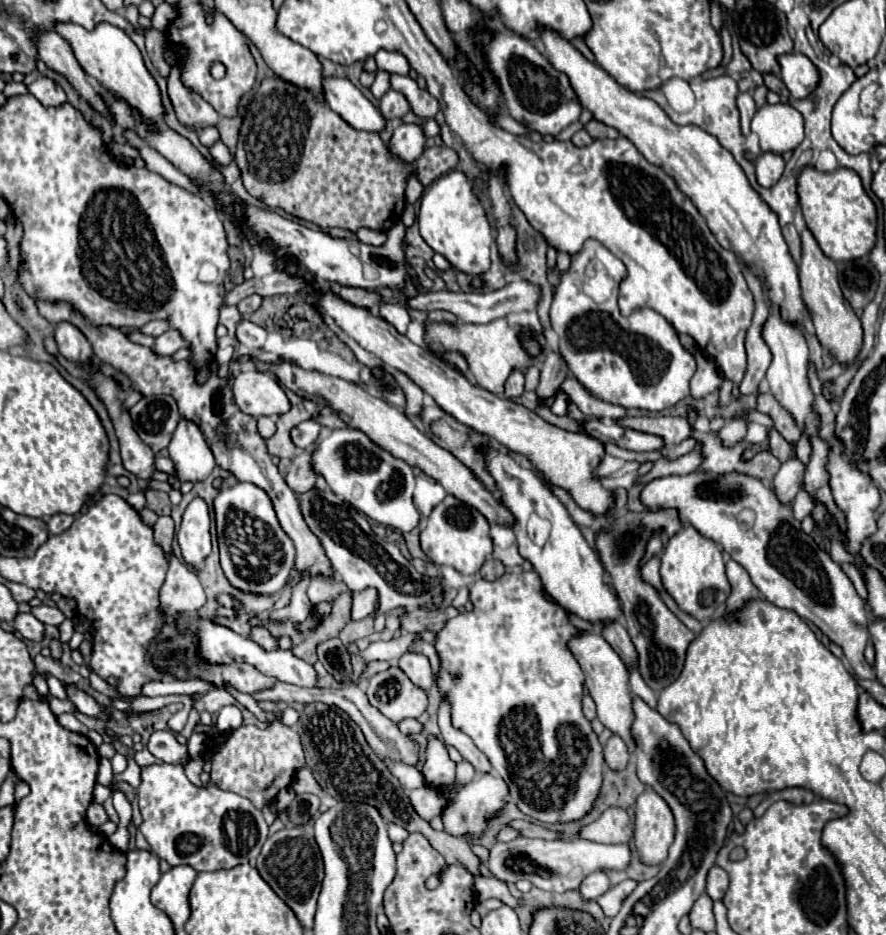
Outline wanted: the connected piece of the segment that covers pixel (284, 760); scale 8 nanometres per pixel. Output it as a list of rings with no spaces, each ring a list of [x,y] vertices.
[[[277,710],[275,720],[269,722],[265,728],[243,724],[227,732],[227,738],[223,734],[223,740],[207,740],[213,786],[245,796],[255,804],[255,808],[263,810],[277,798],[279,790],[289,788],[293,784],[295,774],[305,766],[305,754],[299,734],[281,722],[281,714],[283,712]]]

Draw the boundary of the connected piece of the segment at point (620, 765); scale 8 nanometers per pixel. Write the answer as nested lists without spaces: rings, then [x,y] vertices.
[[[613,734],[607,740],[607,746],[605,746],[605,762],[613,770],[623,770],[627,766],[627,762],[629,762],[629,750],[627,750],[627,744],[623,742],[621,736]]]

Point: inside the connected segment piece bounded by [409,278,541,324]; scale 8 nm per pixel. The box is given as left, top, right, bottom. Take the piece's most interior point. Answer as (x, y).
(481, 307)

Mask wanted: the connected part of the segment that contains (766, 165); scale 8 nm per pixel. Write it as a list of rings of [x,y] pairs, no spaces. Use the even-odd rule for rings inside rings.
[[[759,152],[757,160],[755,160],[755,166],[757,166],[757,182],[765,188],[773,186],[781,174],[783,174],[783,158],[779,154],[773,154],[773,152]]]

